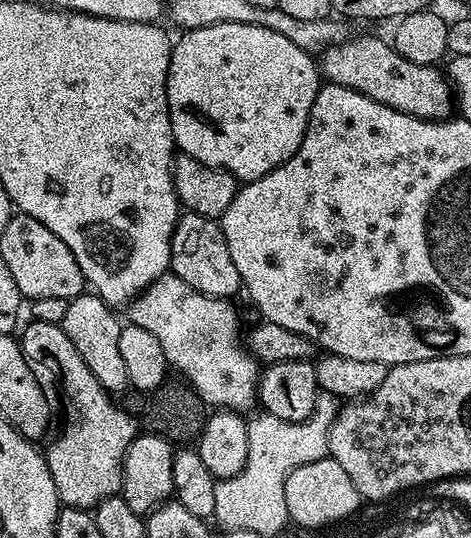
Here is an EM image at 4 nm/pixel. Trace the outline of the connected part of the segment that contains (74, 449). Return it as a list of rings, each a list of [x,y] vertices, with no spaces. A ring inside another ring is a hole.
[[[30,319],[29,325],[25,329],[20,329],[19,343],[21,353],[25,359],[34,365],[42,364],[45,368],[54,368],[57,376],[61,379],[61,384],[65,387],[65,392],[69,395],[69,404],[73,407],[73,417],[65,424],[65,429],[54,438],[49,444],[49,449],[44,449],[43,455],[47,462],[47,470],[51,470],[51,478],[55,482],[57,497],[61,499],[62,505],[67,508],[83,508],[86,510],[96,509],[99,502],[107,498],[118,495],[123,482],[123,462],[127,454],[127,446],[139,435],[139,424],[133,421],[133,416],[129,412],[124,412],[116,404],[114,397],[106,392],[105,387],[87,370],[87,362],[79,355],[79,350],[75,350],[71,338],[61,328],[60,324],[51,322],[39,322]]]

